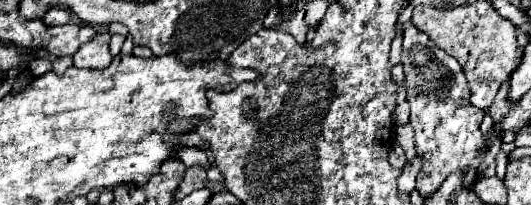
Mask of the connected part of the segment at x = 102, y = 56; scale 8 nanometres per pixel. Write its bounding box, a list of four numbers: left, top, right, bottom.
[74,32,112,68]

